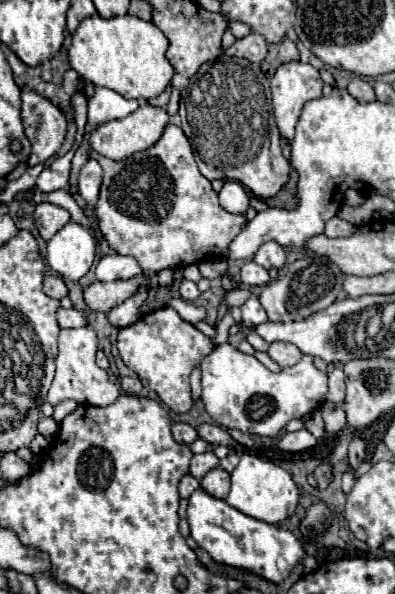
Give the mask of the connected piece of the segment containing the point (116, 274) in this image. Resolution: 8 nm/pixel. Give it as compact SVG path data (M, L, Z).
M112 254L100 258L96 264L96 278L100 282L112 282L112 280L128 280L132 276L142 274L142 268L132 256L122 256L122 254Z

